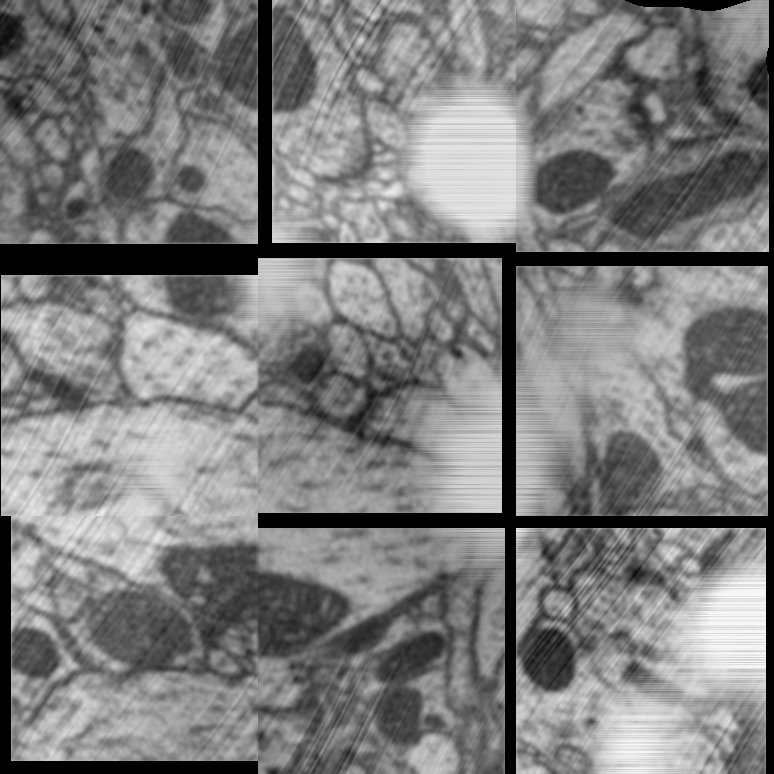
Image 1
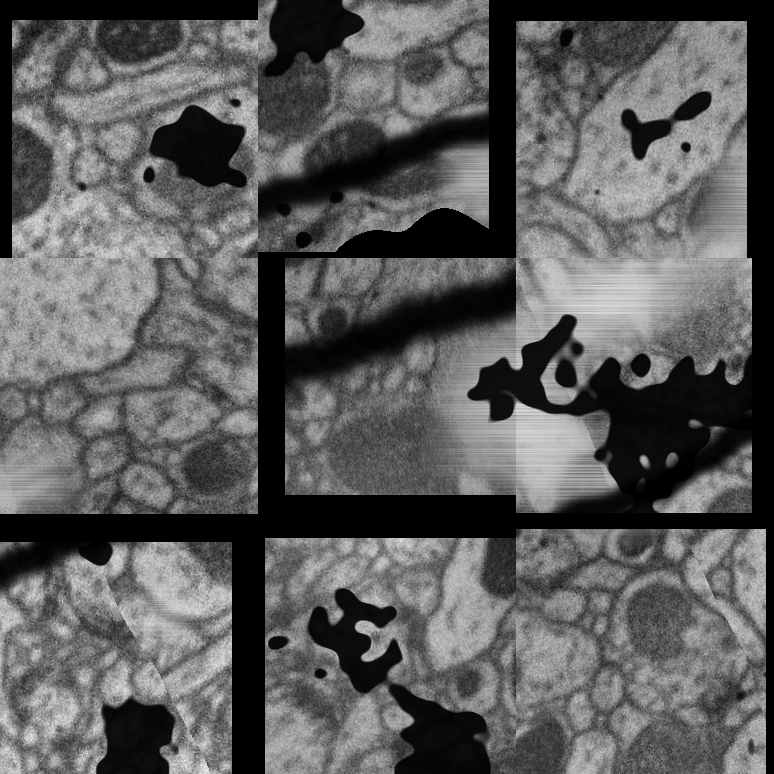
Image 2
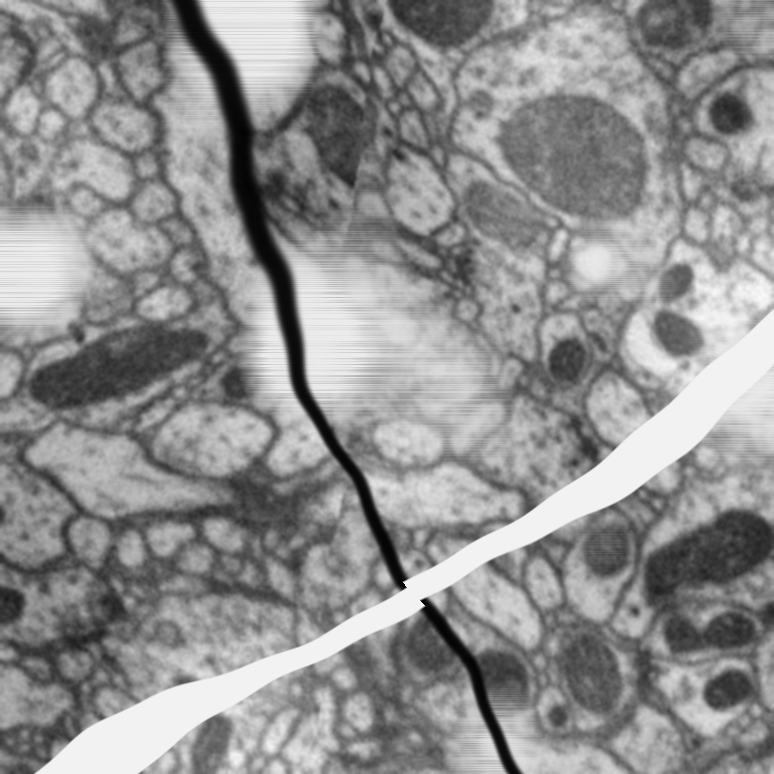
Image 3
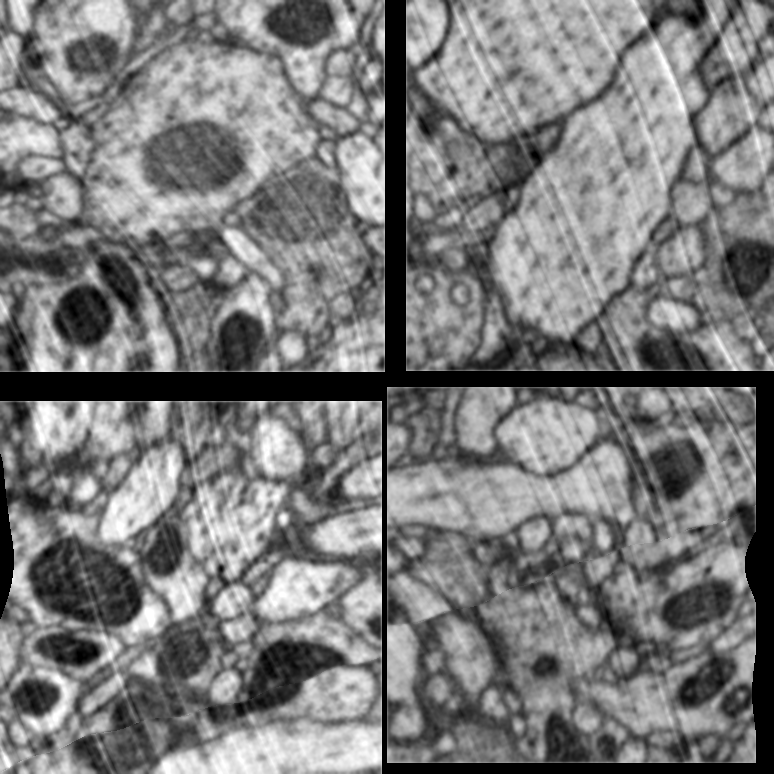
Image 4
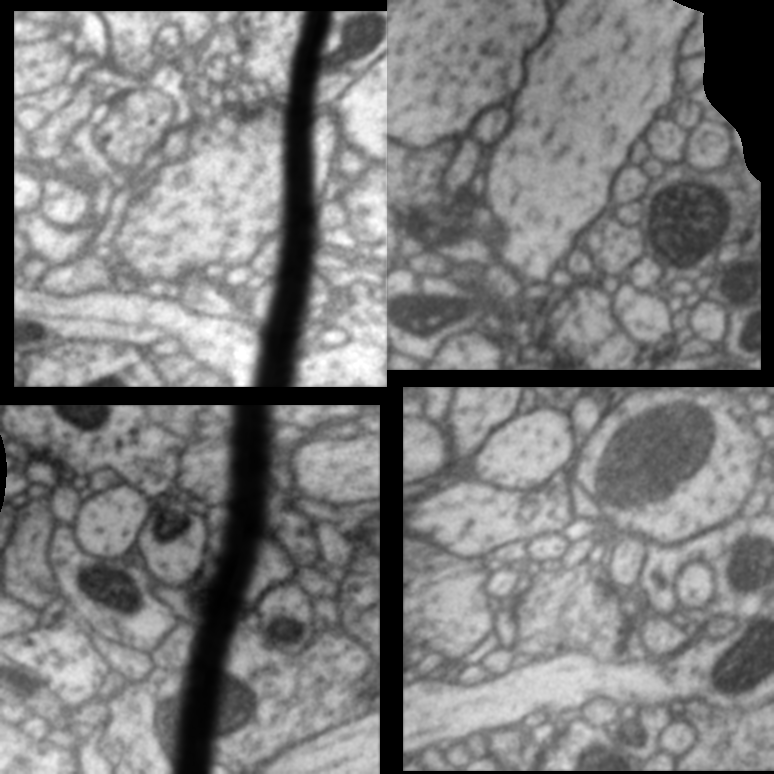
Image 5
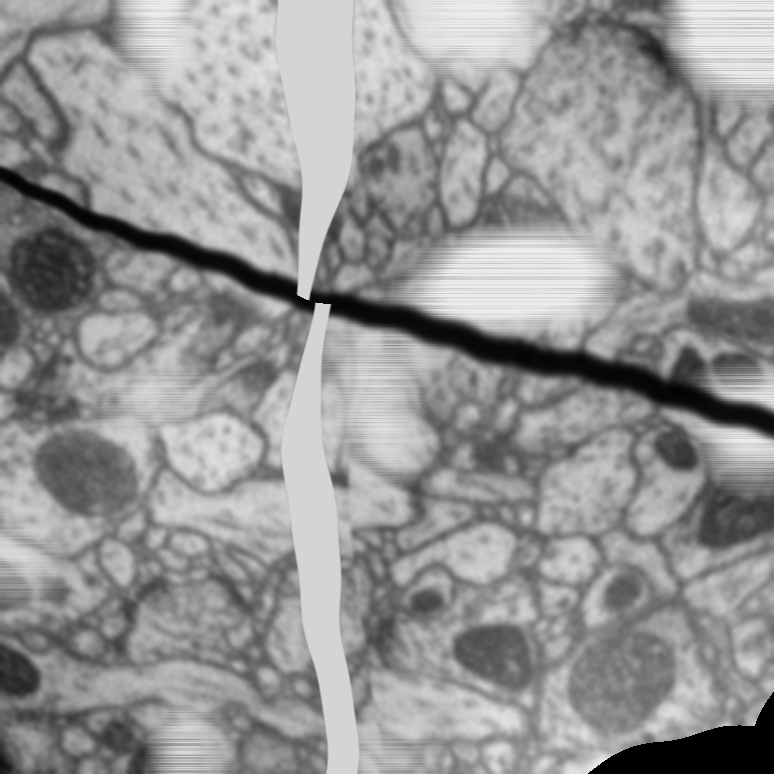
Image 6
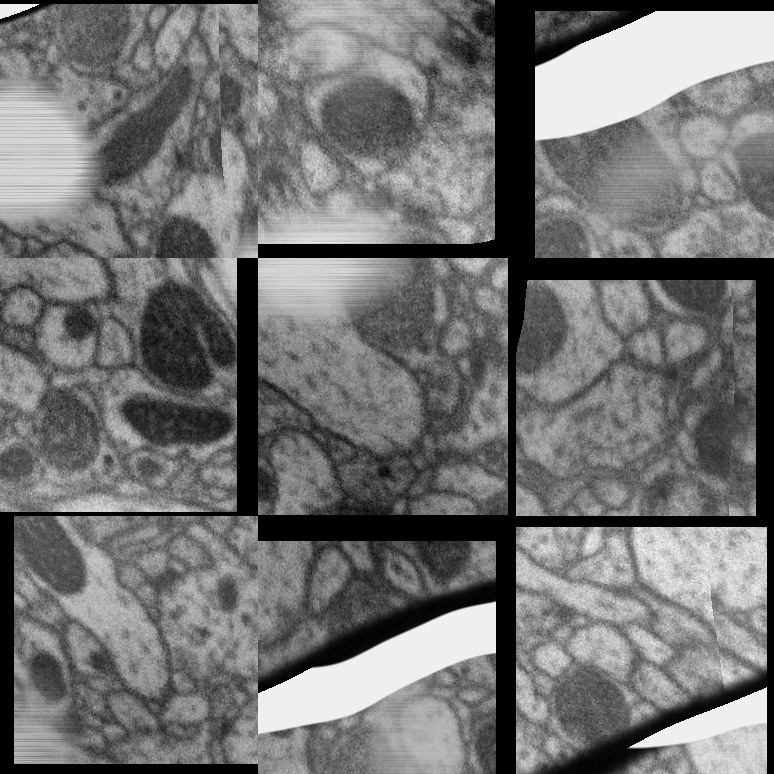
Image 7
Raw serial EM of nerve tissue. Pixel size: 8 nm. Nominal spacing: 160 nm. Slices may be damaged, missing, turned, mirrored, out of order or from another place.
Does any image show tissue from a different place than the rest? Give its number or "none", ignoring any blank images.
1

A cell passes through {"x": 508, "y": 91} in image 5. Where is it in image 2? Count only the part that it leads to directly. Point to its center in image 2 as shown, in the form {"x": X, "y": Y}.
{"x": 46, "y": 283}

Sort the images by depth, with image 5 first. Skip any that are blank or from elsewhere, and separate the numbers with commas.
5, 6, 4, 3, 7, 2

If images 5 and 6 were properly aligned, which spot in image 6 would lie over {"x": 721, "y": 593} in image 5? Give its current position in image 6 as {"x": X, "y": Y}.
{"x": 28, "y": 601}

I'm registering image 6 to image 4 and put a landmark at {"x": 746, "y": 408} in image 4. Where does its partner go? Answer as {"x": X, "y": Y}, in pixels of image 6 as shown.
{"x": 7, "y": 412}

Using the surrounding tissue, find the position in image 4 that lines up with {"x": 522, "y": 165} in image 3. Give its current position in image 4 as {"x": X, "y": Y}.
{"x": 256, "y": 161}

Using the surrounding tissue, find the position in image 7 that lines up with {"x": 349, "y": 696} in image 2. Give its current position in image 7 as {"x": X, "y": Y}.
{"x": 216, "y": 690}

